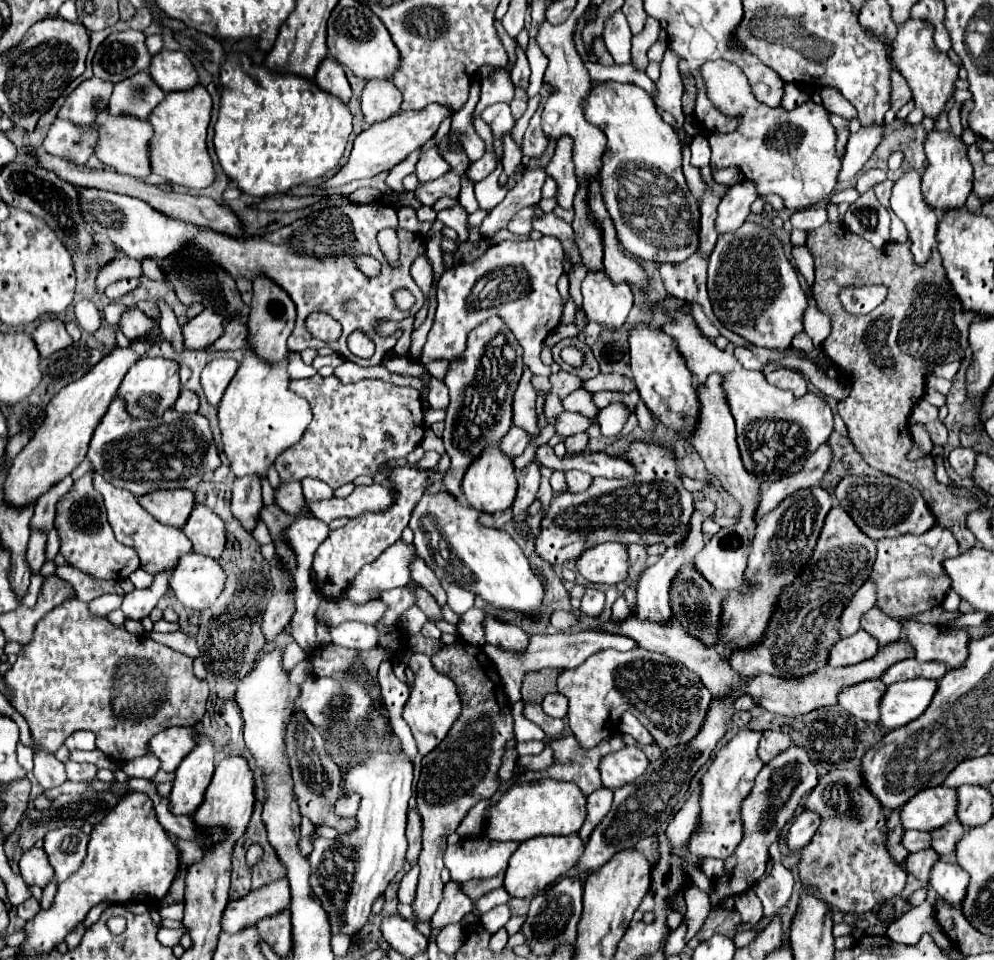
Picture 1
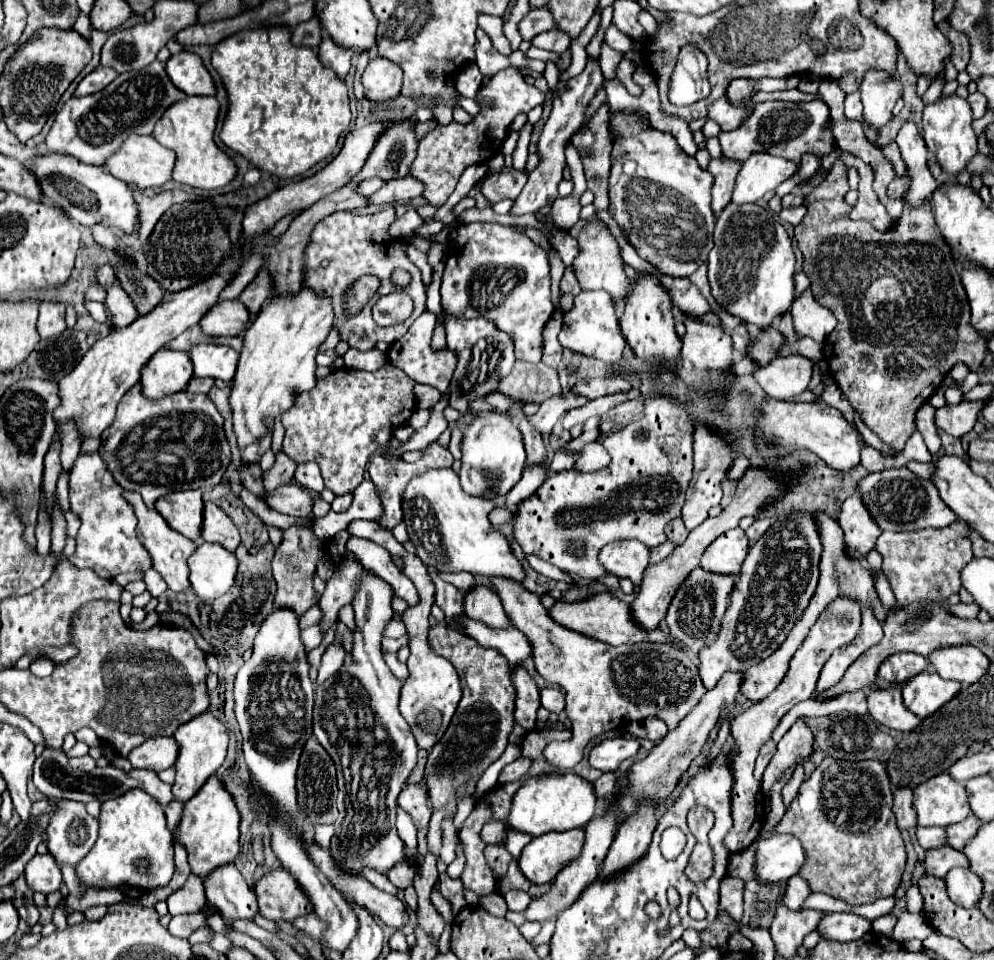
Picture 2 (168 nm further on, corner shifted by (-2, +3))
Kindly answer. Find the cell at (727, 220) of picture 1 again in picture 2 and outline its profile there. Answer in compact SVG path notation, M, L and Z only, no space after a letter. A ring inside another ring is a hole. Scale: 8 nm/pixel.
M752 154L744 164L736 180L732 202L742 206L760 200L768 190L778 188L786 178L798 170L796 162L776 158L772 154Z

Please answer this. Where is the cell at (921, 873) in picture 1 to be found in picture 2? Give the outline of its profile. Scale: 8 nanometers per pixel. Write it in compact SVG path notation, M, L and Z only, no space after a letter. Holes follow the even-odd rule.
M942 846L938 850L928 850L926 852L926 860L924 860L926 874L938 876L938 878L944 878L956 866L964 866L966 868L968 864L970 864L968 858L960 850L954 850L950 846Z

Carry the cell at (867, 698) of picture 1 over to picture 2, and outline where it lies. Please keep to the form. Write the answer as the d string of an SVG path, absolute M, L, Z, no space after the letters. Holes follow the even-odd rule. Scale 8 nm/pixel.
M874 686L868 694L868 710L876 722L900 732L916 730L924 720L918 718L914 712L906 710L900 690L896 686L888 686L888 688Z

